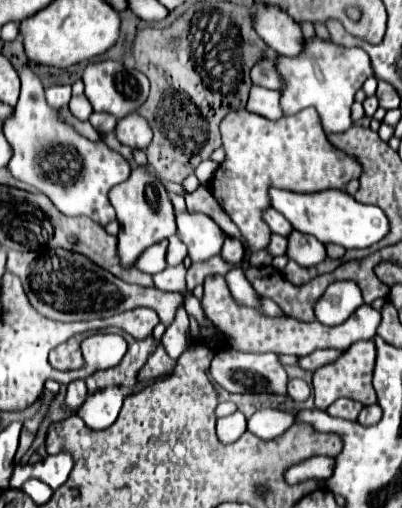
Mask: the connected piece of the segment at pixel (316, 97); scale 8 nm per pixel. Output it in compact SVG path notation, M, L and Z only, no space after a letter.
M318 37L306 41L300 57L290 59L280 55L278 71L286 81L286 89L282 91L284 115L294 115L306 107L314 107L326 133L342 133L350 129L350 107L355 101L356 91L373 75L370 57L362 49L344 49L336 43L320 41Z

